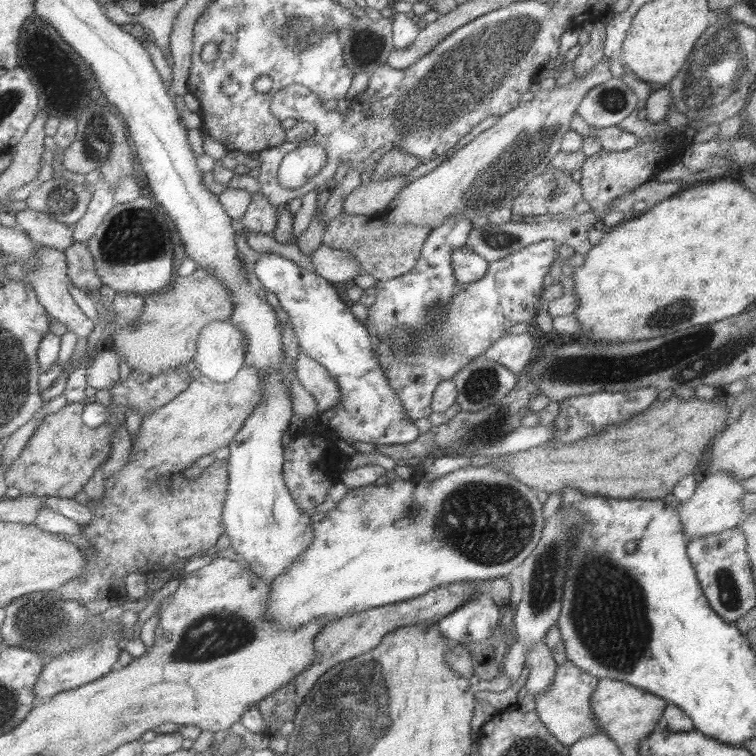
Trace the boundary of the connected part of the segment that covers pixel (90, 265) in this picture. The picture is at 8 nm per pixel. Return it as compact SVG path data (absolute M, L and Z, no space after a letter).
M74 242L65 254L68 258L68 276L72 285L88 294L90 291L101 288L101 280L95 267L94 253L89 243Z

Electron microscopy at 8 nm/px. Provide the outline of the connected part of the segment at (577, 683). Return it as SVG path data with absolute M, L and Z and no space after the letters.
M555 624L549 626L549 630L545 632L542 642L547 646L555 661L555 674L551 678L551 684L547 688L543 688L543 692L533 696L534 711L535 714L539 715L539 719L541 719L541 723L545 725L545 728L561 744L569 747L575 740L579 740L583 736L600 733L597 721L595 721L593 713L591 713L591 707L589 707L589 696L593 694L599 678L581 671L580 668L577 668L569 661L567 655L565 655L559 629Z

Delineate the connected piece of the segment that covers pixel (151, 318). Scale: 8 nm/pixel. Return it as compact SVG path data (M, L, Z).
M198 267L190 275L178 277L167 290L146 294L141 320L133 328L113 333L112 347L132 370L157 376L194 361L202 330L209 323L231 319L233 312L231 291L209 269Z

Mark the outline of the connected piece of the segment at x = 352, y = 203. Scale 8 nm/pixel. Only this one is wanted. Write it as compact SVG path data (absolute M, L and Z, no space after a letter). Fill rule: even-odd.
M395 175L359 185L343 200L343 213L355 215L380 214L389 202L406 187L407 175Z

